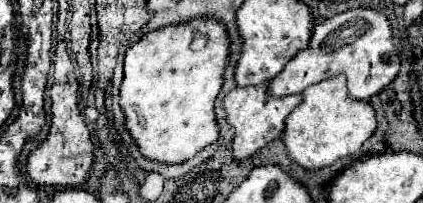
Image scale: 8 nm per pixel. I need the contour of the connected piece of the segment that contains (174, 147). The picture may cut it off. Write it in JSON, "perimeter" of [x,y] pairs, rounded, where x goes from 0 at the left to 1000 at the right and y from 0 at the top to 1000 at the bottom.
{"perimeter":[[[456,94],[433,123],[385,133],[376,153],[338,172],[296,261],[291,409],[281,448],[281,517],[296,576],[296,635],[338,773],[423,813],[456,783],[475,734],[504,714],[518,675],[508,606],[504,507],[527,419],[527,350],[541,281],[541,192],[532,133],[508,94]]]}

